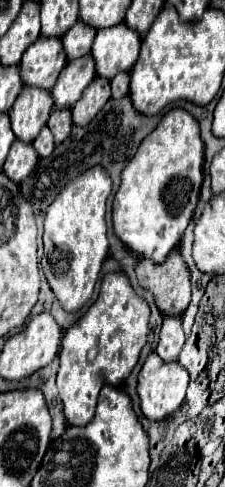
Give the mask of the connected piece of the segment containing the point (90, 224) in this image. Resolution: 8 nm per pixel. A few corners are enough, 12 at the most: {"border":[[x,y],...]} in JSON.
{"border":[[95,166],[47,210],[41,266],[67,312],[91,300],[111,178]]}

